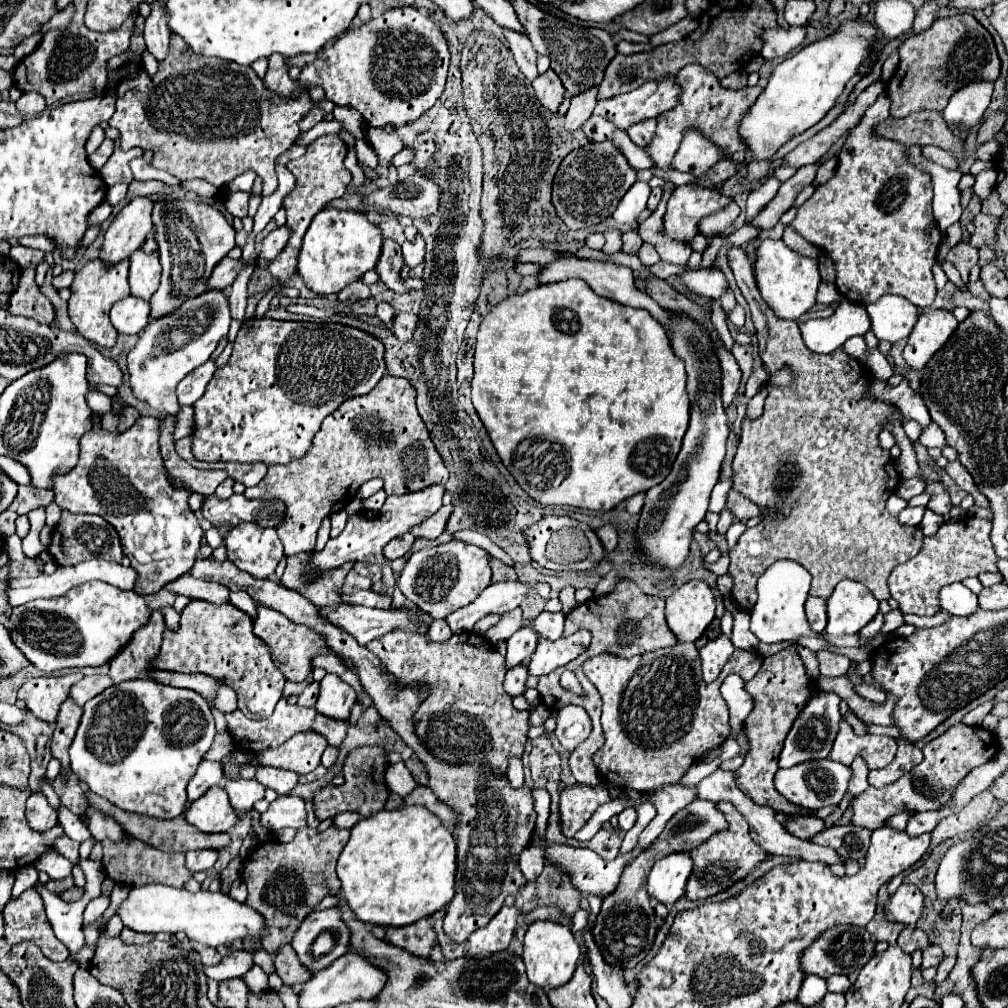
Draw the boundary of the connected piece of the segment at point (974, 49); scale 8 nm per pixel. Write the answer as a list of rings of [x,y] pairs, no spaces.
[[[970,13],[938,17],[930,29],[908,37],[898,51],[900,63],[888,83],[892,117],[906,117],[920,109],[944,111],[952,93],[966,83],[972,83],[976,79],[996,81],[1000,75],[1000,59],[994,41]]]

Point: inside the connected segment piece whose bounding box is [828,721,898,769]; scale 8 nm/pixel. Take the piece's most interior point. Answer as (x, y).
(877, 750)

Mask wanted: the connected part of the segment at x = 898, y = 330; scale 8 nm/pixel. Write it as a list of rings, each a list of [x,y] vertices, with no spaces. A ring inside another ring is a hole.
[[[884,295],[872,305],[866,305],[868,317],[872,321],[872,331],[878,339],[896,343],[910,335],[918,319],[918,307],[908,303],[900,295]]]

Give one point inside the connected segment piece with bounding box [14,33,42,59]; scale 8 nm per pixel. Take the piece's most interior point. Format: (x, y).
(28, 45)

